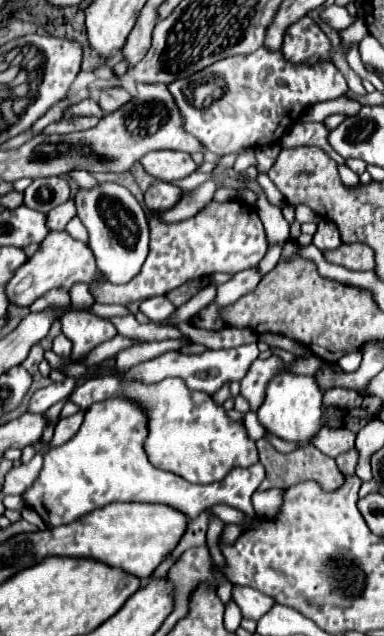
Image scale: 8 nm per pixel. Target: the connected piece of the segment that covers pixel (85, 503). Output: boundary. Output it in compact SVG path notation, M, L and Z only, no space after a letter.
M104 400L92 404L90 410L86 410L76 436L64 446L52 448L44 454L44 466L34 484L22 492L22 498L50 528L70 524L112 502L168 504L184 512L188 518L196 518L214 504L228 504L248 516L254 514L250 496L264 480L262 464L234 468L234 472L226 474L226 480L220 480L218 484L190 484L174 474L154 468L142 450L144 438L146 416L142 416L142 410L134 408L128 400Z

